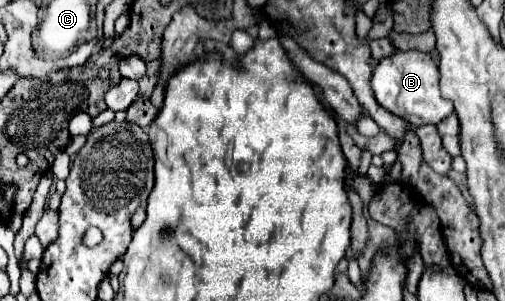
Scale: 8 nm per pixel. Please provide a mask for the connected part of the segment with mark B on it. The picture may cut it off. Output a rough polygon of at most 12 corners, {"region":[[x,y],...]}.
{"region":[[431,55],[377,61],[371,87],[389,113],[437,125],[453,113]]}

